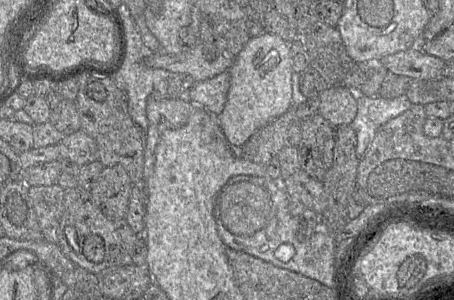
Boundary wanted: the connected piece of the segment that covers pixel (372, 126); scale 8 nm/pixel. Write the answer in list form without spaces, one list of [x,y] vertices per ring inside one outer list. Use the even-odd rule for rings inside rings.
[[[403,94],[395,98],[357,95],[357,114],[350,126],[356,133],[356,155],[360,160],[377,130],[390,119],[410,109],[412,103]]]

